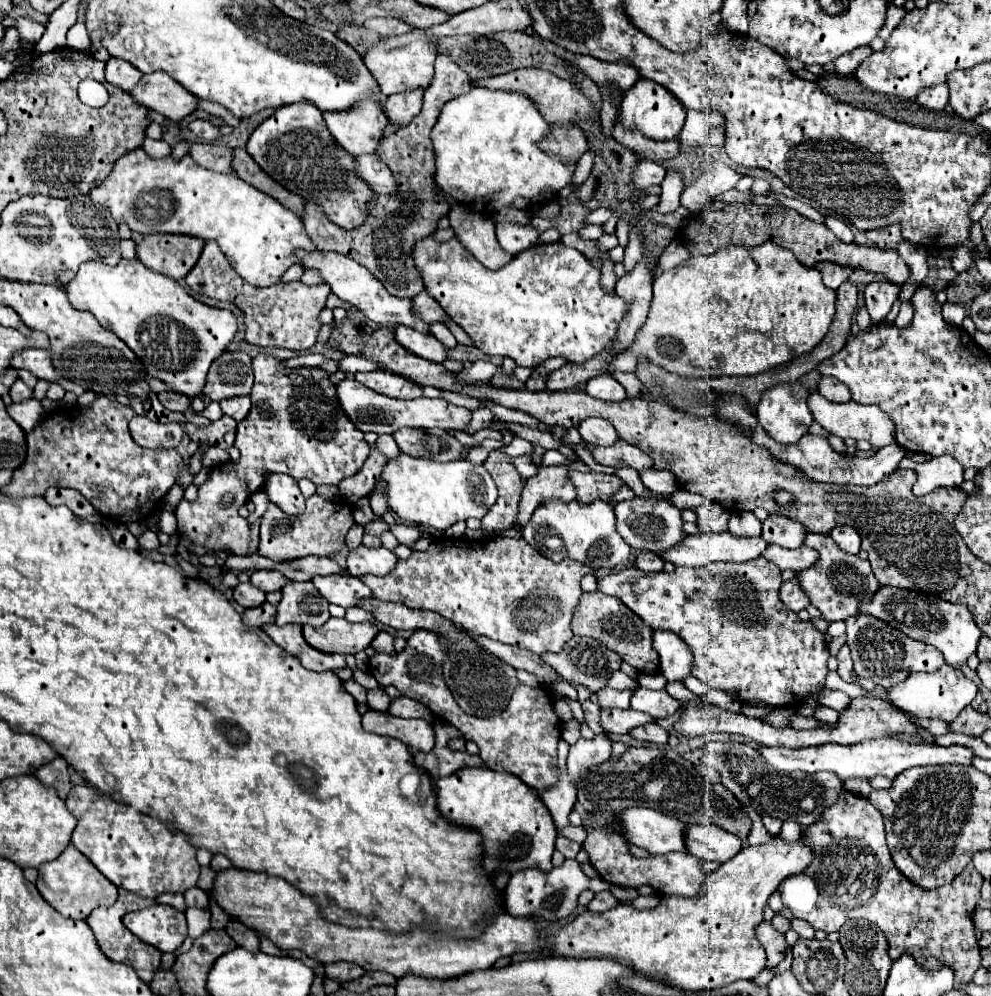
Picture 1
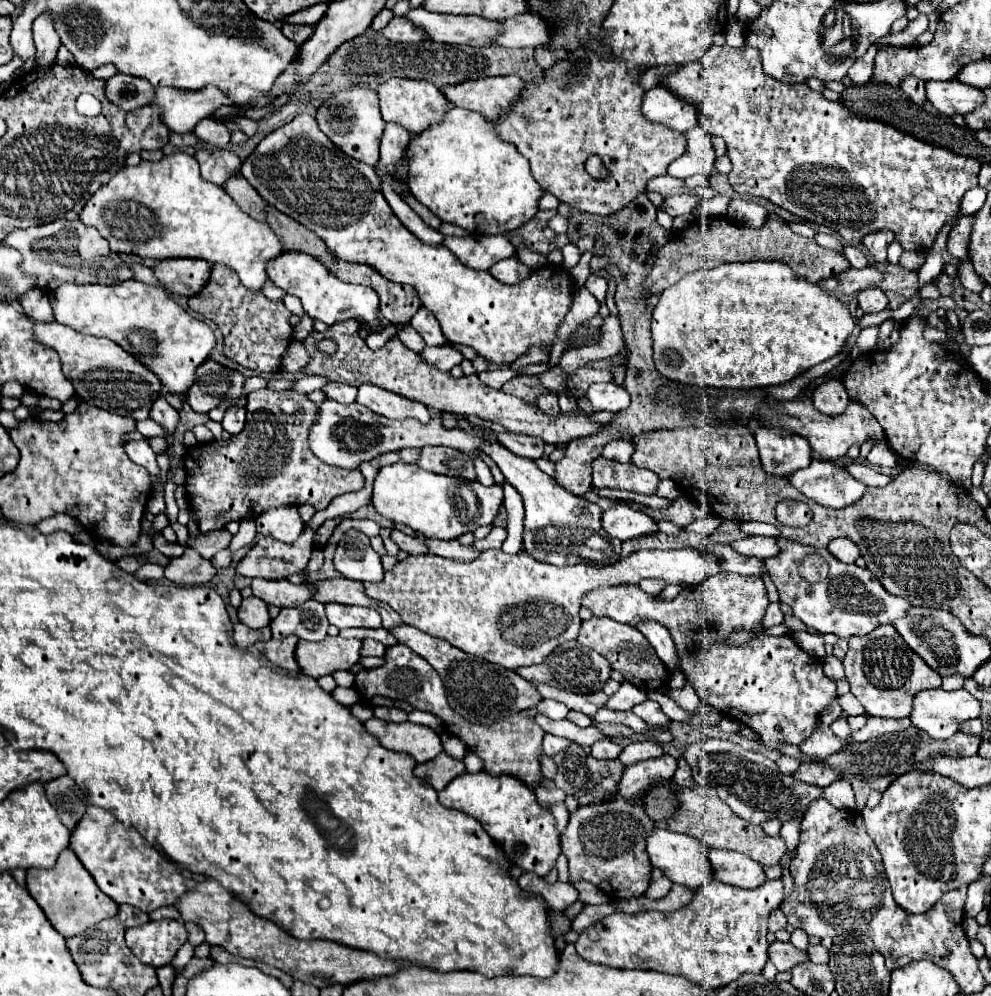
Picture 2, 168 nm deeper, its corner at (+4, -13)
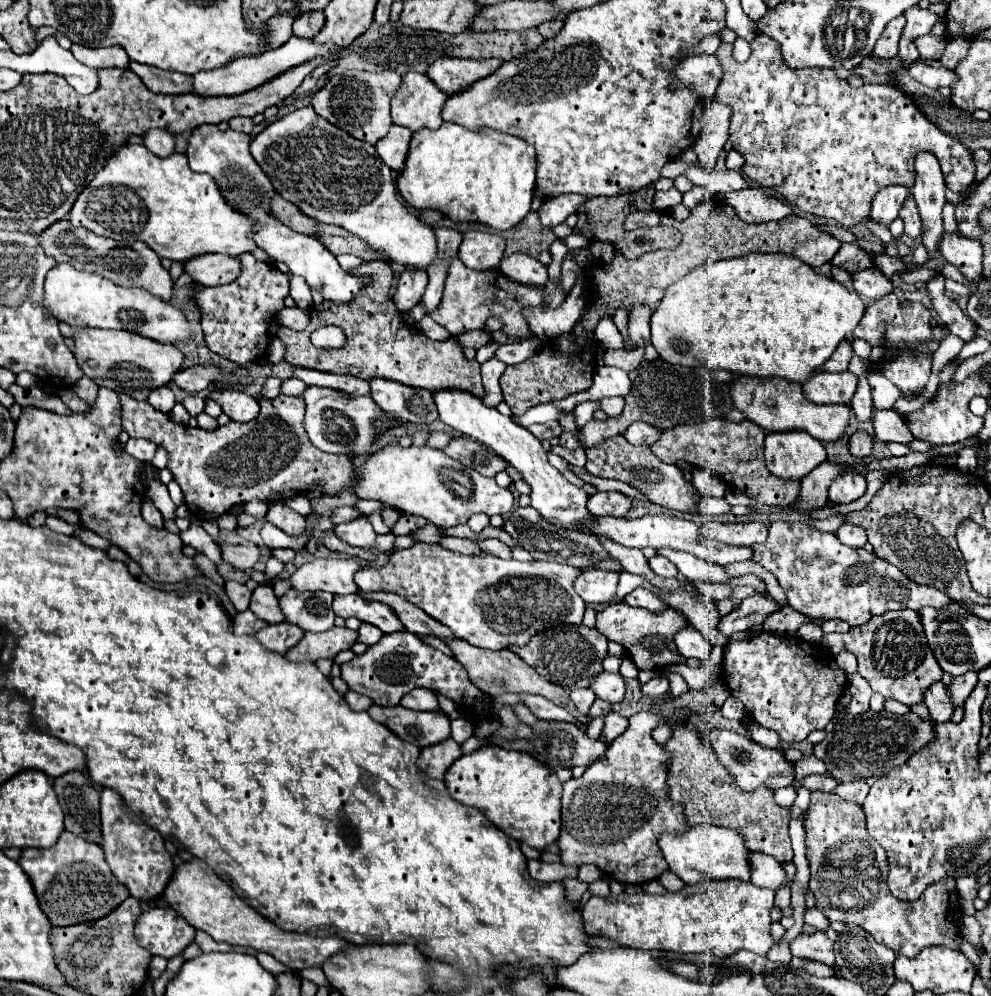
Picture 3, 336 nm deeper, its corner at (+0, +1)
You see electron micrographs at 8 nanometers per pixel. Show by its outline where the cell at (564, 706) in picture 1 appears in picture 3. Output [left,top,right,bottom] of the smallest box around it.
[521,694,577,724]

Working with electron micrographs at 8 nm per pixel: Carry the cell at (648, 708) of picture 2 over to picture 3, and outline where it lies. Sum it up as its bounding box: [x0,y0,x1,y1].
[641,674,669,698]

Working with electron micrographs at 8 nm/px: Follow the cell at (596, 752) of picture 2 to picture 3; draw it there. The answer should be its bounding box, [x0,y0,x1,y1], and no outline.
[603,712,627,742]

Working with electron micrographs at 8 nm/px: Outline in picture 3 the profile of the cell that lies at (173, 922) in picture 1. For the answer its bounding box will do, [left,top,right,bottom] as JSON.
[135,908,195,958]

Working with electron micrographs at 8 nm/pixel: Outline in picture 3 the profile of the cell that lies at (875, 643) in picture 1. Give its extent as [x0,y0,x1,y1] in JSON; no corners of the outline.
[821,610,943,706]

